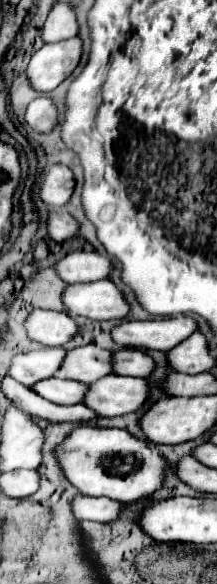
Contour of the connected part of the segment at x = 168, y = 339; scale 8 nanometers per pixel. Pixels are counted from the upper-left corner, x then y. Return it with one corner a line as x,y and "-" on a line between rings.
179,316
149,322
121,322
111,328
111,338
123,348
167,352
171,346
177,346
195,330
197,324
191,318

